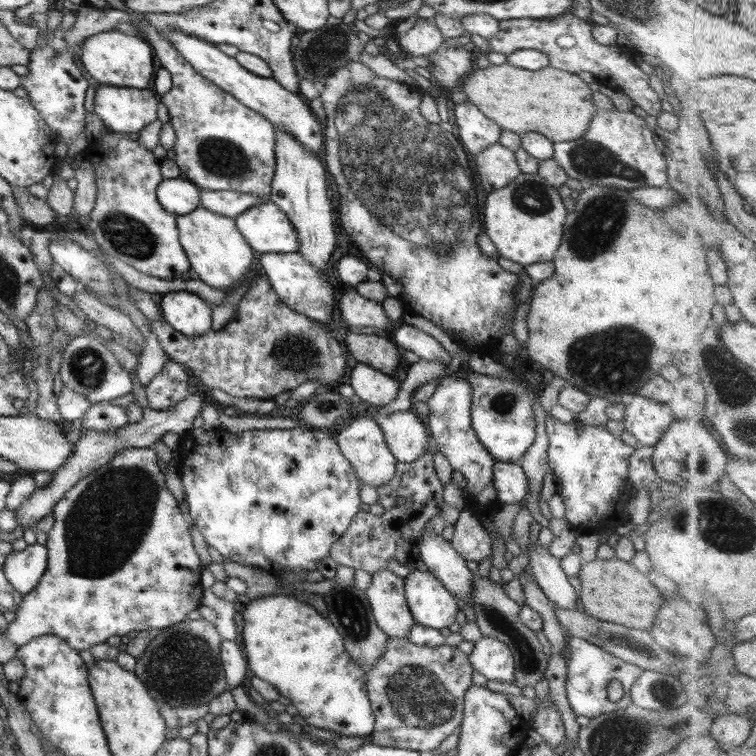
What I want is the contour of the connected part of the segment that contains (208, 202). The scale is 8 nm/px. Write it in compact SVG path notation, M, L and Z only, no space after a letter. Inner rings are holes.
M201 189L200 202L201 206L214 214L236 218L249 206L263 203L263 200L257 196L252 196L251 193L244 194L236 190Z

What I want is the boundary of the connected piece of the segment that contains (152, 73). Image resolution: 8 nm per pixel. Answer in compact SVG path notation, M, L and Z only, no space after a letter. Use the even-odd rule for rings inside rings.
M105 31L88 37L83 42L81 61L86 72L100 85L145 90L156 77L156 56L148 41L142 36L127 36L119 31Z

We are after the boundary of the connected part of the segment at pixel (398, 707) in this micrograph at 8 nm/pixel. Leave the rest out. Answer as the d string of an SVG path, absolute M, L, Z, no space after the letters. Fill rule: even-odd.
M390 638L386 652L367 675L367 691L375 717L368 741L378 746L416 750L419 753L434 751L464 720L465 694L473 685L472 671L469 656L458 647L446 644L418 646L408 639Z

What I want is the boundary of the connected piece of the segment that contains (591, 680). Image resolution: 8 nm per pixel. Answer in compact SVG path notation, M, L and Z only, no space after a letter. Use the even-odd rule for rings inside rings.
M572 637L568 639L567 644L567 679L565 688L568 702L575 715L594 719L604 714L620 712L623 708L633 704L631 701L631 686L643 673L643 669L610 654L607 650L583 638ZM612 680L618 680L625 691L623 697L615 702L608 699L608 684Z

